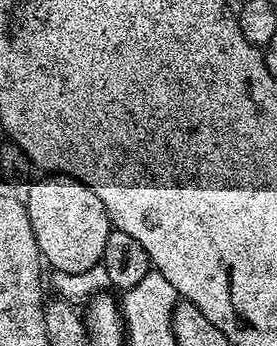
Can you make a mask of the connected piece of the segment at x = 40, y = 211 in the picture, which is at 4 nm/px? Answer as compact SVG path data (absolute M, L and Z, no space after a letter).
M46 175L43 178L24 196L43 262L49 268L51 265L54 273L79 273L101 265L112 222L104 203L100 203L100 195L75 177Z

